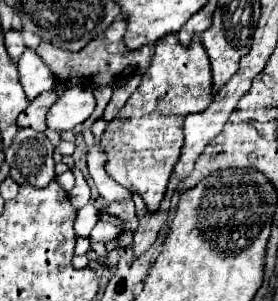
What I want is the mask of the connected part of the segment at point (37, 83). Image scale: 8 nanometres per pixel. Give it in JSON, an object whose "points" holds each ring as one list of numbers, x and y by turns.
{"points":[[25,50,25,54,21,56,19,74,29,102,35,100,41,92,51,90,55,86,55,76,49,72,47,64,33,50]]}

